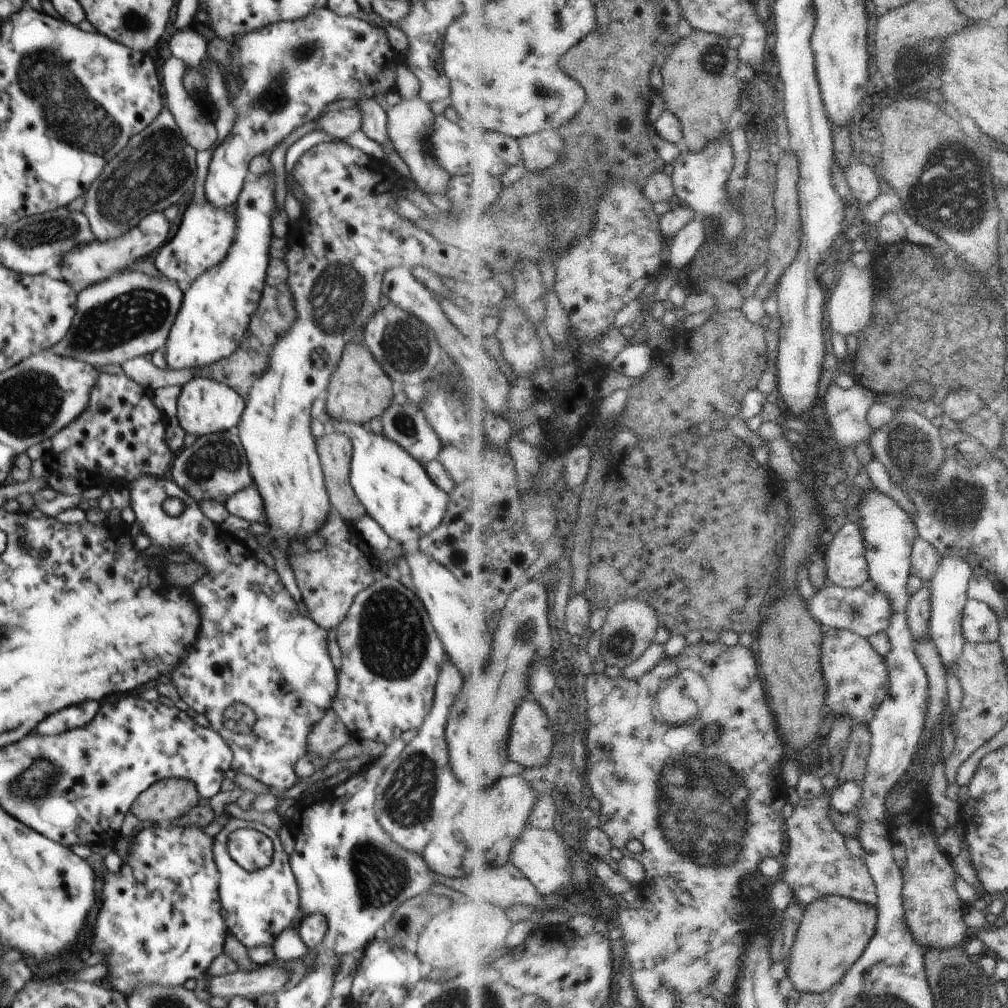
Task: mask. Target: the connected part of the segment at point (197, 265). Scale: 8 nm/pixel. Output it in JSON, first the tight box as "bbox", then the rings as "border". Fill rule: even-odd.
{"bbox":[155,198,237,287],"border":[[[206,198],[192,201],[184,212],[177,234],[158,250],[155,264],[168,280],[187,287],[201,274],[218,266],[227,255],[237,231],[237,204],[228,208],[213,207]]]}

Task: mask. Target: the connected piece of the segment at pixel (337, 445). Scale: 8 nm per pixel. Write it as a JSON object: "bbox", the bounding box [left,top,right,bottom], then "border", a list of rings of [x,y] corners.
{"bbox":[315,429,367,522],"border":[[[330,429],[325,435],[315,439],[315,445],[332,511],[338,512],[344,520],[357,522],[367,512],[357,499],[349,481],[353,455],[351,438],[340,431]]]}

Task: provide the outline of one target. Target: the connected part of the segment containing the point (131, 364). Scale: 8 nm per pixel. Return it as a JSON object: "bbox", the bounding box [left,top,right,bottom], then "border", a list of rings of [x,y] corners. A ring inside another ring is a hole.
{"bbox":[122,357,198,392],"border":[[[136,357],[126,361],[122,366],[125,375],[137,382],[150,392],[159,388],[178,385],[181,387],[190,382],[198,369],[180,369],[172,370],[170,368],[162,370],[158,368],[151,360],[145,357]]]}

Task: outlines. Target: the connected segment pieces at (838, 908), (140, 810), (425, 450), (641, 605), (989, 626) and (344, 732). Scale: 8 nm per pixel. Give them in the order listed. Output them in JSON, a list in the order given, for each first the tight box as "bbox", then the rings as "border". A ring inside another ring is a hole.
[{"bbox":[788,895,879,993],"border":[[[830,895],[808,906],[791,952],[788,974],[803,993],[833,992],[862,958],[877,935],[879,907],[844,895]]]},{"bbox":[130,779,200,824],"border":[[[164,779],[142,792],[130,811],[142,822],[164,824],[190,812],[198,806],[200,798],[193,782],[186,779]]]},{"bbox":[381,401,445,465],"border":[[[410,401],[391,405],[381,416],[382,434],[398,443],[410,456],[427,465],[439,455],[445,439],[438,436],[425,414]]]},{"bbox":[601,599,661,670],"border":[[[626,599],[618,603],[609,612],[606,624],[603,626],[603,647],[601,655],[606,664],[621,667],[623,670],[640,660],[656,642],[661,617],[657,608],[644,599]]]},{"bbox":[961,599,1000,643],"border":[[[968,599],[963,608],[961,629],[968,643],[993,643],[999,637],[1000,619],[985,602]]]},{"bbox":[307,708,349,757],"border":[[[331,708],[312,727],[307,736],[308,756],[330,757],[348,742],[349,730]]]}]

